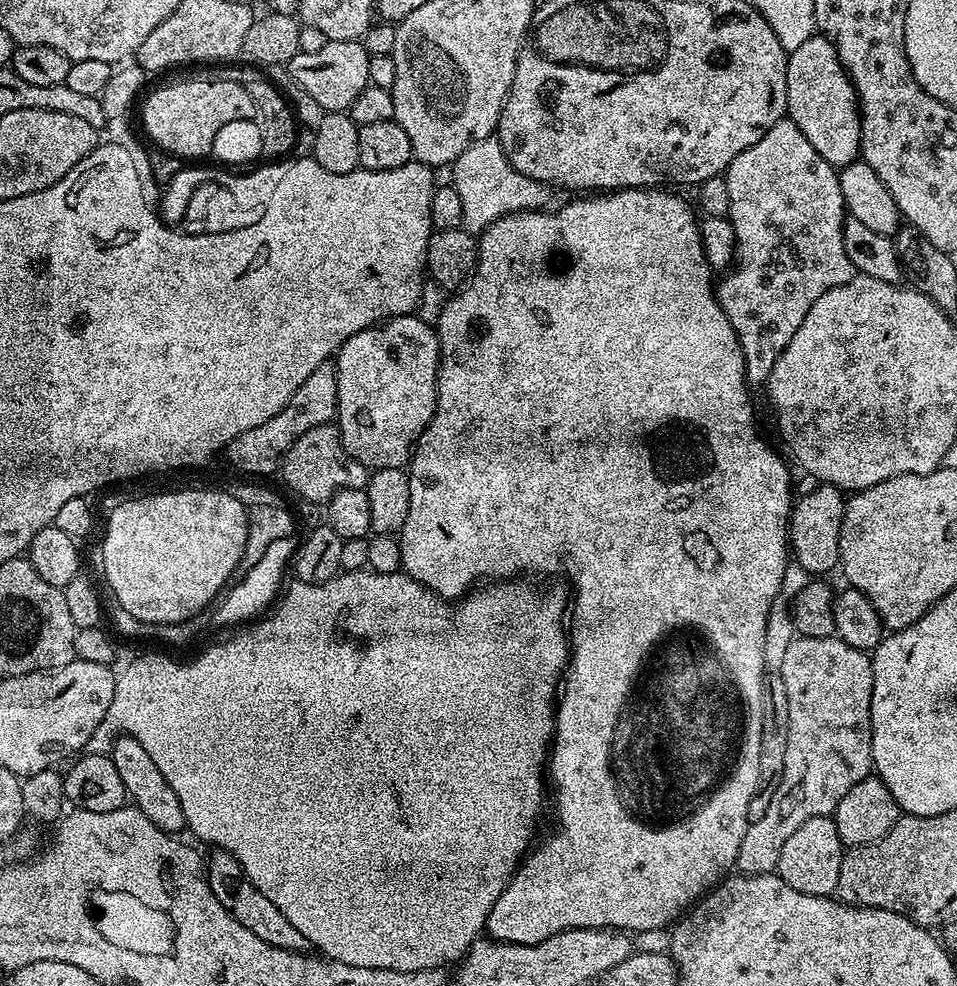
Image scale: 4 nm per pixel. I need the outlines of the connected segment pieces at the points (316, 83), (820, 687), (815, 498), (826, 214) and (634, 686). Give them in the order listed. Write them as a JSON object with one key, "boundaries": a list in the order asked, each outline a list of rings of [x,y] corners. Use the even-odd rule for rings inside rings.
{"boundaries":[[[[330,40],[318,54],[299,52],[290,58],[286,65],[286,72],[292,75],[292,80],[320,107],[324,112],[344,112],[351,109],[354,98],[362,94],[362,90],[369,84],[370,74],[369,54],[360,40],[338,42]]],[[[835,634],[826,638],[797,636],[795,640],[790,642],[790,647],[786,650],[778,675],[782,678],[782,686],[786,686],[786,710],[788,710],[790,717],[788,729],[786,730],[786,762],[782,766],[780,781],[775,784],[776,789],[770,798],[770,807],[766,810],[766,814],[762,814],[762,818],[758,818],[758,822],[749,824],[746,834],[742,838],[742,846],[736,855],[735,867],[745,876],[767,876],[775,873],[778,866],[778,854],[782,854],[782,846],[786,843],[786,838],[790,838],[790,834],[794,834],[794,830],[798,830],[798,826],[802,826],[802,822],[810,822],[810,818],[832,816],[850,788],[858,784],[858,782],[862,782],[873,771],[870,702],[874,690],[874,670],[872,669],[871,655],[862,650],[854,650],[854,646],[846,646],[846,642],[842,642],[839,636]]],[[[817,483],[804,497],[797,499],[792,505],[792,515],[788,525],[788,539],[790,541],[790,556],[802,570],[808,572],[809,577],[820,578],[831,568],[835,569],[840,563],[840,531],[842,530],[842,518],[844,517],[844,506],[846,496],[841,489],[832,484]]],[[[787,118],[770,126],[770,130],[766,130],[766,134],[762,134],[762,138],[758,138],[758,142],[754,142],[754,146],[750,146],[750,150],[742,150],[742,154],[738,154],[738,158],[734,158],[734,162],[730,162],[726,179],[730,186],[730,210],[727,217],[734,226],[736,235],[736,262],[729,271],[723,273],[721,280],[724,281],[721,284],[719,281],[715,285],[716,297],[726,318],[730,318],[730,326],[734,326],[734,334],[740,343],[744,359],[744,373],[749,385],[764,386],[767,385],[770,378],[770,370],[774,370],[774,362],[778,362],[778,354],[782,354],[782,350],[786,350],[786,346],[790,346],[790,338],[794,338],[798,326],[802,326],[802,318],[806,318],[810,306],[814,306],[814,302],[818,302],[818,298],[822,298],[822,294],[826,294],[826,290],[834,290],[834,286],[842,286],[846,282],[850,282],[852,276],[857,275],[856,267],[850,262],[850,258],[846,258],[846,245],[842,242],[842,230],[846,219],[842,186],[837,169],[833,168],[830,162],[826,162],[826,158],[822,158],[822,154],[818,154],[818,150],[814,150],[814,146],[810,146],[806,134],[802,134],[802,130],[798,130],[798,126],[794,126],[794,122]]],[[[672,624],[644,648],[644,656],[640,656],[640,664],[636,664],[636,672],[632,672],[632,680],[624,688],[622,706],[618,740],[629,744],[632,761],[617,759],[614,763],[613,758],[604,759],[620,812],[647,832],[672,832],[672,828],[696,820],[732,784],[732,776],[736,776],[736,768],[744,760],[744,744],[748,744],[748,700],[744,700],[744,688],[736,680],[732,664],[724,660],[716,640],[700,624]]]]}

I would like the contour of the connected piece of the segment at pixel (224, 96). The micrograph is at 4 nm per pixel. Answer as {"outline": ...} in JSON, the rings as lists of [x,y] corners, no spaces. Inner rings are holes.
{"outline":[[[184,80],[181,84],[168,84],[149,94],[144,104],[144,128],[158,147],[176,156],[207,157],[222,126],[241,122],[242,119],[251,120],[255,115],[254,102],[250,102],[250,94],[243,83],[239,84],[236,80]]]}

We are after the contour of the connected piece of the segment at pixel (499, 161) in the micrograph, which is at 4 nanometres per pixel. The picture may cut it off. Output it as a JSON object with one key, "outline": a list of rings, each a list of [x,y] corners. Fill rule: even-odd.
{"outline":[[[495,135],[475,140],[469,148],[462,150],[462,154],[450,166],[450,172],[452,172],[451,187],[456,188],[458,198],[462,198],[462,218],[464,219],[462,227],[466,232],[479,234],[494,222],[498,222],[498,218],[506,218],[515,212],[535,212],[547,205],[544,203],[548,200],[549,189],[539,184],[534,178],[526,178],[526,174],[516,170],[506,158],[500,141]]]}

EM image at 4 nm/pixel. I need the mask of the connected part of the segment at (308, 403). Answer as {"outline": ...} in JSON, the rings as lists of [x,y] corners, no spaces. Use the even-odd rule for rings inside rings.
{"outline":[[[329,362],[318,366],[298,390],[294,390],[294,398],[274,414],[274,418],[269,418],[262,422],[262,426],[254,426],[254,430],[246,430],[246,434],[238,434],[229,442],[226,449],[226,457],[240,472],[245,472],[248,476],[268,476],[275,473],[280,467],[286,450],[302,438],[308,430],[314,430],[314,426],[322,426],[335,421],[336,407],[338,406],[338,378],[336,377],[336,365]]]}

